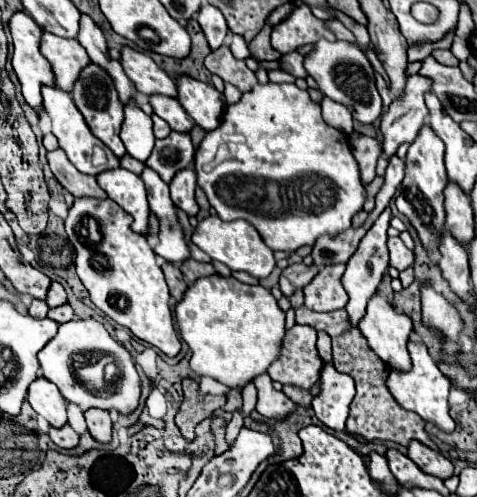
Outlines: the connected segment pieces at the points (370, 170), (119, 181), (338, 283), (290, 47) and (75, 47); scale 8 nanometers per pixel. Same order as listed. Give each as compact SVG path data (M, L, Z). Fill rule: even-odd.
M358 136L350 140L350 152L354 154L354 158L358 160L360 166L360 176L362 176L362 184L370 184L372 178L376 176L376 160L382 154L380 142L376 138L368 138L368 136Z
M114 168L98 174L96 180L100 188L108 194L108 198L114 200L122 210L126 210L134 218L130 228L134 232L140 232L142 236L148 236L150 208L148 208L146 188L142 184L142 178L124 168Z
M334 264L322 268L322 272L310 282L310 286L304 286L306 302L304 306L310 310L340 310L346 306L346 290L342 288L342 272L346 270L346 264Z
M306 4L298 6L284 22L272 28L270 42L272 48L282 55L298 50L306 44L316 44L320 38L330 42L336 40L334 32L326 26L326 22L318 20Z
M44 32L40 48L42 48L42 54L48 58L48 62L54 68L56 86L62 88L64 92L72 92L74 80L78 80L82 68L90 64L86 50L80 46L78 40L60 38L50 32Z

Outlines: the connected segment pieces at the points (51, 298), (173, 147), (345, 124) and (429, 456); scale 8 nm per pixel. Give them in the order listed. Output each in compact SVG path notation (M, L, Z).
M52 282L50 290L48 290L48 298L46 298L46 304L48 304L50 308L66 304L66 290L62 288L62 284L58 284L58 282Z
M170 132L170 136L156 140L156 146L152 150L152 156L146 160L146 166L158 176L170 184L170 180L176 176L176 172L188 168L194 158L194 146L190 142L190 134Z
M324 96L324 100L322 100L322 116L330 126L338 128L346 136L352 134L352 114L344 104L334 102L334 100Z
M420 442L408 446L408 458L414 464L418 464L418 468L422 468L422 472L426 472L430 476L436 476L440 480L450 478L452 472L454 472L454 466L448 458L444 458L440 452L430 450L428 446L424 446Z

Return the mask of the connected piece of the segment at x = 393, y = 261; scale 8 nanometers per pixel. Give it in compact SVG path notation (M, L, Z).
M388 238L388 252L390 252L390 266L396 270L406 270L414 262L414 252L404 246L400 238Z

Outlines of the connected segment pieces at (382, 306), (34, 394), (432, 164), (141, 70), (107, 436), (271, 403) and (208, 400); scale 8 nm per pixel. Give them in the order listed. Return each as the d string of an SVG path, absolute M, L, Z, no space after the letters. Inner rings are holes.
M374 294L366 308L366 316L358 322L358 328L380 360L390 368L410 370L412 364L406 344L412 332L412 320L404 312L394 310L388 300Z
M38 378L30 384L28 402L54 428L62 428L68 422L66 420L66 400L62 400L62 394L58 392L58 388L50 384L46 378Z
M424 124L416 136L416 140L408 148L406 156L406 176L400 186L400 196L396 198L396 208L402 212L412 226L416 228L422 244L428 248L430 244L438 246L438 238L442 234L444 224L444 188L448 184L446 168L444 168L444 144L434 134L434 130Z
M122 48L122 68L126 76L134 82L136 90L154 96L154 94L164 94L176 98L176 82L146 54L132 50L132 48Z
M90 408L88 412L84 412L86 422L88 422L88 430L92 434L92 438L96 442L108 444L112 440L112 420L110 414L98 408Z
M264 372L260 376L258 382L254 382L254 386L258 388L258 404L256 410L268 418L268 420L284 420L290 414L296 412L296 404L284 394L272 388L272 380L270 376Z
M192 378L182 380L182 390L184 390L184 402L176 414L176 426L180 428L182 438L192 442L196 438L194 428L204 418L210 418L218 408L222 408L226 404L226 396L202 394L198 390L198 382Z

